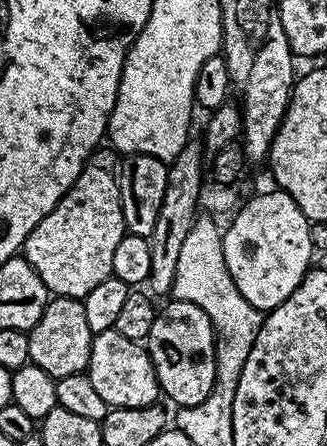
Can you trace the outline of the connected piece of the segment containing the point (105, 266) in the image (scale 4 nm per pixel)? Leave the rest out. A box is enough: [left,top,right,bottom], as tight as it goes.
[24,147,127,299]

